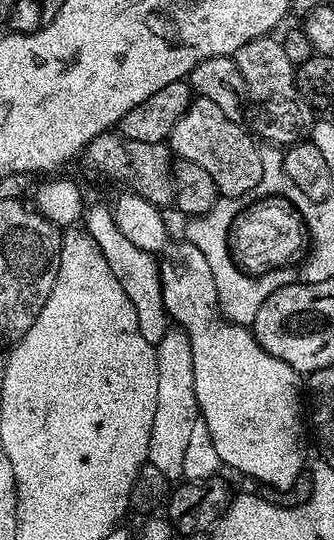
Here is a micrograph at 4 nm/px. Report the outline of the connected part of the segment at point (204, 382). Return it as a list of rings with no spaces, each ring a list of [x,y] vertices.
[[[125,192],[125,195],[117,202],[117,207],[112,207],[114,220],[118,224],[118,229],[127,240],[131,240],[135,247],[145,250],[154,256],[159,256],[162,282],[162,298],[166,312],[170,319],[180,329],[184,330],[185,335],[189,337],[189,347],[191,348],[191,364],[195,374],[195,400],[197,401],[197,413],[200,421],[205,422],[207,430],[210,433],[210,443],[215,446],[215,451],[219,454],[219,460],[222,467],[230,466],[233,470],[238,470],[241,474],[246,474],[249,478],[254,478],[257,482],[262,482],[262,487],[272,488],[274,490],[292,490],[296,487],[298,479],[302,477],[301,469],[305,466],[305,426],[301,423],[301,390],[303,394],[303,378],[296,370],[293,370],[287,364],[283,364],[283,360],[275,360],[275,356],[271,356],[271,352],[267,352],[255,340],[252,329],[236,326],[229,321],[224,314],[221,313],[221,307],[217,305],[217,289],[215,288],[215,276],[211,276],[211,264],[207,264],[207,256],[203,256],[203,252],[199,252],[199,248],[195,248],[195,244],[191,244],[188,240],[180,240],[181,242],[169,242],[169,230],[165,227],[165,222],[161,218],[157,218],[159,208],[155,204],[151,204],[147,200],[143,200],[138,194]]]

